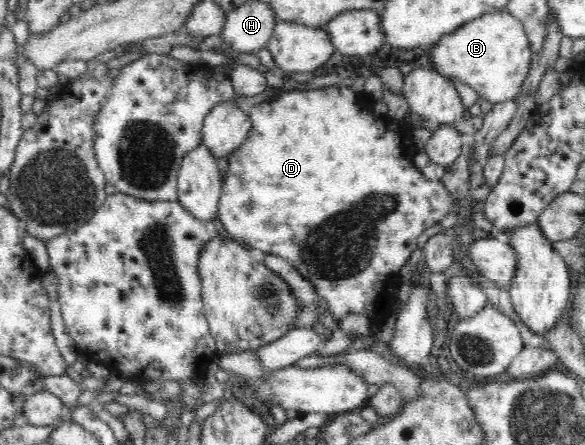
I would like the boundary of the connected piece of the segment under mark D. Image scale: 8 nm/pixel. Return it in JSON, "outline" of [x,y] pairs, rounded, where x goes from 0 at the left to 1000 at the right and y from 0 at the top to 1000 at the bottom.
{"outline":[[[578,191],[533,202],[496,202],[477,207],[434,236],[427,249],[429,290],[414,326],[391,353],[391,375],[381,396],[378,440],[371,474],[371,503],[385,512],[393,537],[426,557],[446,560],[455,571],[472,569],[474,575],[492,584],[528,631],[538,656],[561,688],[562,701],[574,715],[585,717],[595,703],[622,703],[636,728],[653,726],[660,712],[675,703],[682,685],[680,645],[685,634],[684,600],[691,600],[715,560],[715,533],[738,506],[756,497],[766,479],[785,479],[786,463],[771,440],[766,422],[752,407],[732,404],[706,366],[711,330],[708,328],[703,290],[691,272],[667,265],[662,256],[644,263],[632,245],[615,240],[612,209],[600,198]]]}

